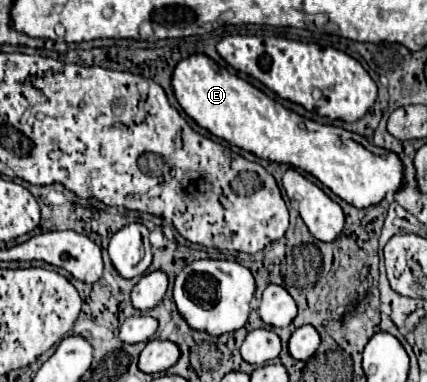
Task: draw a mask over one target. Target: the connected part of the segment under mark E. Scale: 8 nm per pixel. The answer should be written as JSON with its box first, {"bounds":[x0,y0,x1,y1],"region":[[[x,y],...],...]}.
{"bounds":[172,54,402,208],"region":[[[204,54],[180,60],[174,68],[172,86],[182,110],[210,134],[224,138],[258,158],[306,170],[338,198],[356,208],[374,206],[386,196],[386,190],[396,192],[402,186],[402,162],[394,152],[378,148],[344,128],[298,116],[250,82],[220,68]]]}

